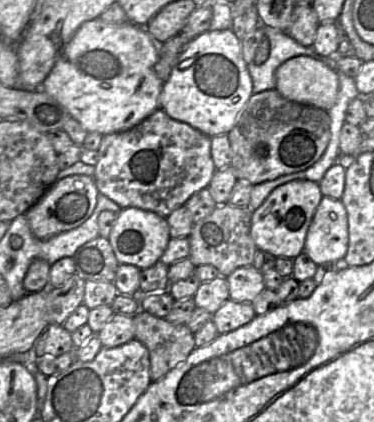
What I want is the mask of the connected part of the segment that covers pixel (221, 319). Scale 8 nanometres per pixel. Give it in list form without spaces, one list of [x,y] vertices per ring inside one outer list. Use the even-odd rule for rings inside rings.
[[[229,298],[212,314],[211,320],[219,334],[226,334],[246,325],[255,316],[252,303],[238,302]]]

